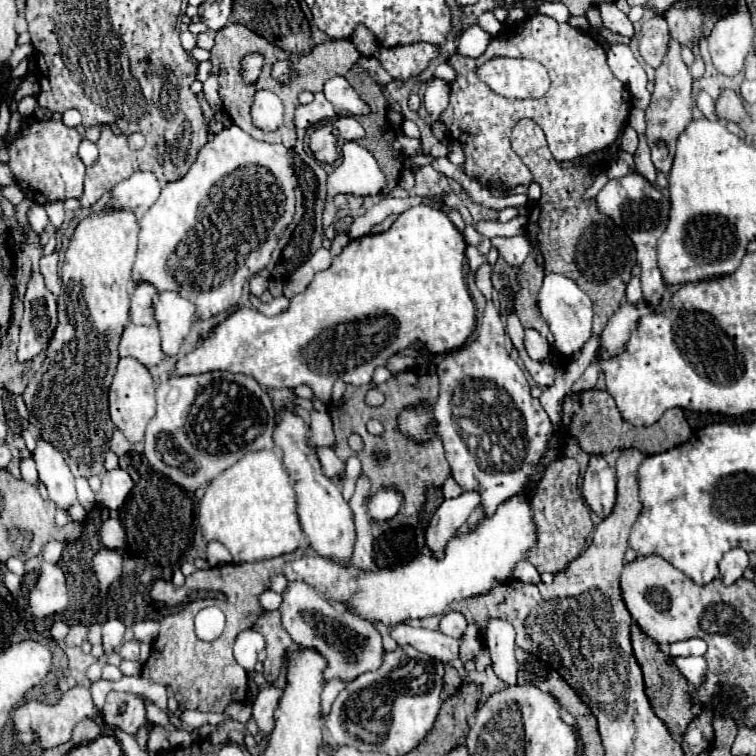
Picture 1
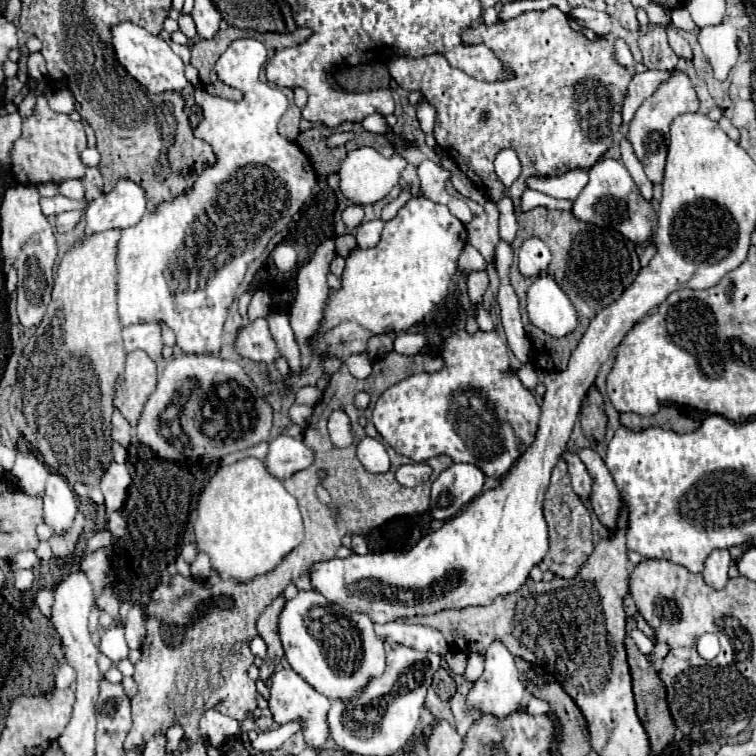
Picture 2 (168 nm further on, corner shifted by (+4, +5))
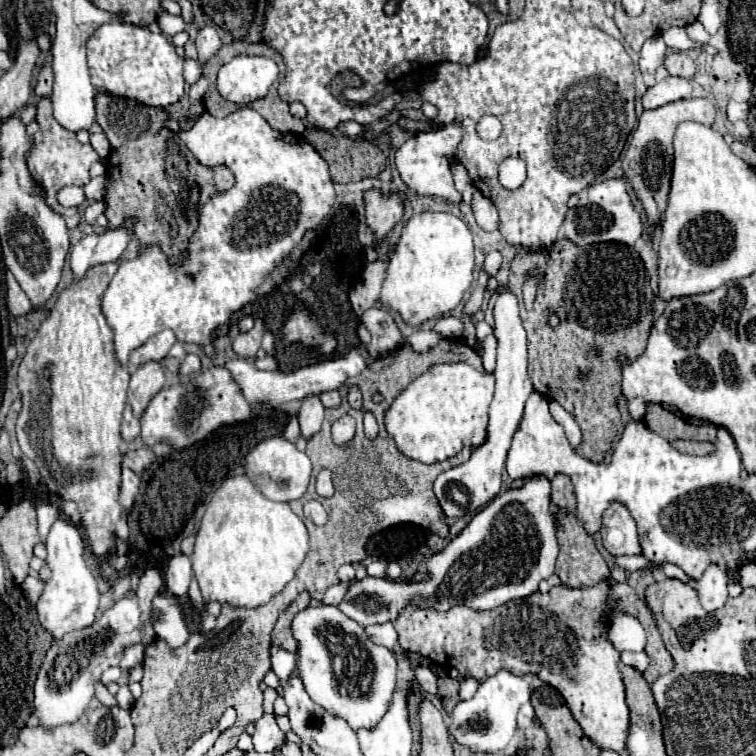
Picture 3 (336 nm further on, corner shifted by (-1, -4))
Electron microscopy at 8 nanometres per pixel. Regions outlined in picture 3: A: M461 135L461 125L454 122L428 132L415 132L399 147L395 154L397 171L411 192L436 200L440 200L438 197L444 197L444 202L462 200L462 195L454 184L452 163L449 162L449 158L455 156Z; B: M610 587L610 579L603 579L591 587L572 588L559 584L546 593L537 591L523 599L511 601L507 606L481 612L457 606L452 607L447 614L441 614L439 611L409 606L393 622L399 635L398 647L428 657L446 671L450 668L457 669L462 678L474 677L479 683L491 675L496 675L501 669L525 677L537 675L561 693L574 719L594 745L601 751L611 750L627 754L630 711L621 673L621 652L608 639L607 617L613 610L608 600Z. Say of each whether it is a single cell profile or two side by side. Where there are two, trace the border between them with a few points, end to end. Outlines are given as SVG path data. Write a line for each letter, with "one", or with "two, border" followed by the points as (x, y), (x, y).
A: one
B: one

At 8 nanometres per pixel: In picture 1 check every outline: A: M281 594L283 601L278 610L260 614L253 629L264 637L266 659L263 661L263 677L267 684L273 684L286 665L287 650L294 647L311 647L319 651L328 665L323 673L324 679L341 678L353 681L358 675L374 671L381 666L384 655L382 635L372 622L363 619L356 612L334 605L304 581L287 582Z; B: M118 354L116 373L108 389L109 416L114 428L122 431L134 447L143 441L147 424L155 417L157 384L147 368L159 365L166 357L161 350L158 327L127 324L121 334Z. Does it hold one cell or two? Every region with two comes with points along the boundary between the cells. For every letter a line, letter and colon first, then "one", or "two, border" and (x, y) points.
A: two, border (278, 609), (281, 624), (294, 643)
B: two, border (120, 358), (130, 356), (137, 359), (146, 368)

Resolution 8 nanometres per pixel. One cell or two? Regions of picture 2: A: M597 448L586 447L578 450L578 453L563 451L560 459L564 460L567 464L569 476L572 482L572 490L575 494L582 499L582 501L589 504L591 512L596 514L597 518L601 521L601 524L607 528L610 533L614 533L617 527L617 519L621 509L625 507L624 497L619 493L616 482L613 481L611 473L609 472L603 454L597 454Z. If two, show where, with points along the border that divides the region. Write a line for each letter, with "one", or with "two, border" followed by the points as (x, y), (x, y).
A: two, border (578, 453), (578, 457), (591, 477), (592, 486), (588, 500)

